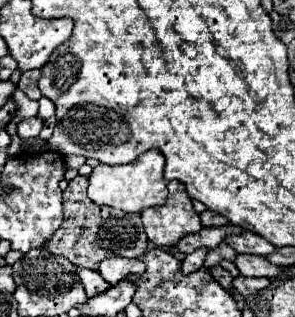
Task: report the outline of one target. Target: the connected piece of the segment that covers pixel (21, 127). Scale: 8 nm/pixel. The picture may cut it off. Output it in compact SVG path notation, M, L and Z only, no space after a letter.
M30 117L30 119L24 119L18 123L18 135L22 139L30 139L30 137L38 137L40 129L44 127L44 119L40 117Z

